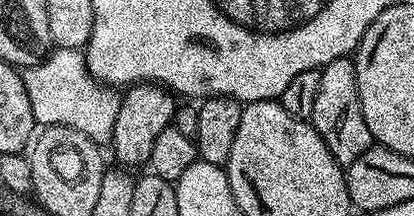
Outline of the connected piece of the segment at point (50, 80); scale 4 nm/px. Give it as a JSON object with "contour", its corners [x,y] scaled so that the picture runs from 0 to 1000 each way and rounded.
{"contour":[[[155,218],[126,231],[87,310],[53,333],[60,431],[80,486],[87,574],[133,574],[186,597],[210,620],[237,671],[261,657],[273,616],[273,560],[283,560],[283,505],[292,454],[285,417],[244,394],[210,315],[210,264],[198,231],[169,236]]]}

